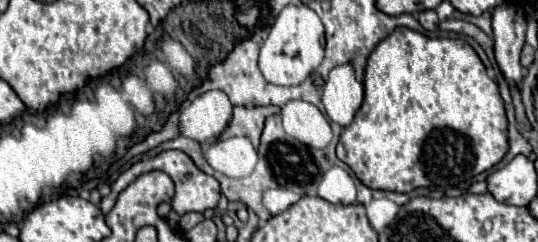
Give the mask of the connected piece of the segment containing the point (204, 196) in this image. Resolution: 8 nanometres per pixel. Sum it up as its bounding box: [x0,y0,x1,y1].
[101,150,221,216]

